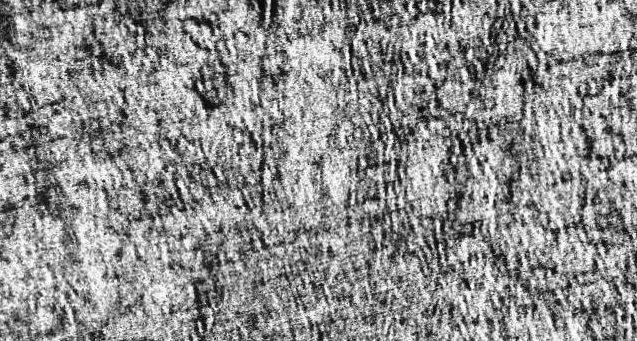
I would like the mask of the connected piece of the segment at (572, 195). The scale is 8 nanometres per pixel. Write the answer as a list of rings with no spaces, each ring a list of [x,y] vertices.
[[[570,177],[548,187],[536,209],[536,219],[544,229],[560,231],[580,223],[580,207],[584,203],[584,181]]]

